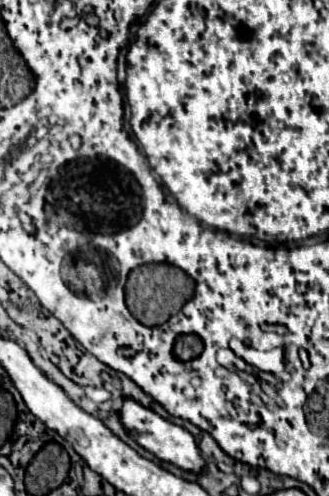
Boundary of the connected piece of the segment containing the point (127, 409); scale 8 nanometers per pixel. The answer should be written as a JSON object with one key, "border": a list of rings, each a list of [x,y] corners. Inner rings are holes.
{"border":[[[125,400],[123,402],[123,408],[119,410],[121,412],[121,422],[125,424],[125,428],[129,430],[129,434],[149,452],[153,452],[159,460],[163,462],[171,462],[175,466],[179,466],[181,470],[187,470],[187,472],[193,472],[193,474],[201,474],[205,470],[205,458],[201,456],[201,450],[195,442],[195,438],[181,426],[177,424],[171,424],[167,420],[163,420],[159,414],[155,414],[153,410],[149,408],[143,408],[141,404],[133,402],[133,400]]]}

